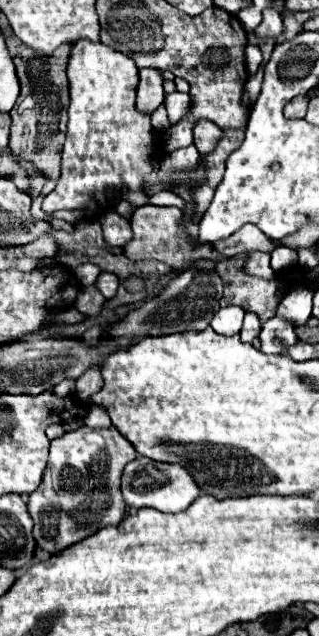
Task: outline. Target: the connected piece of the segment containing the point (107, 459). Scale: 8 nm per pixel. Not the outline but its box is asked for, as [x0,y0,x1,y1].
[28,427,138,553]

